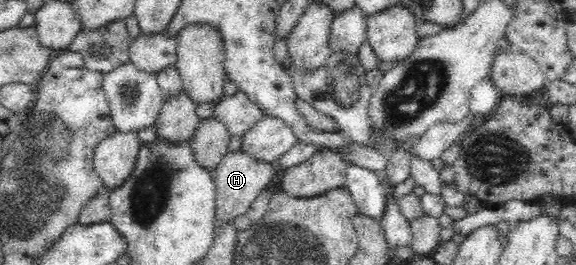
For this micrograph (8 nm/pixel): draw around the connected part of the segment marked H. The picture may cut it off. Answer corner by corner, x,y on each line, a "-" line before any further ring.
241,147
237,151
228,151
214,169
216,185
216,223
232,222
235,217
245,213
249,205
257,199
258,193
271,188
276,183
278,170
275,164
259,161
245,153

